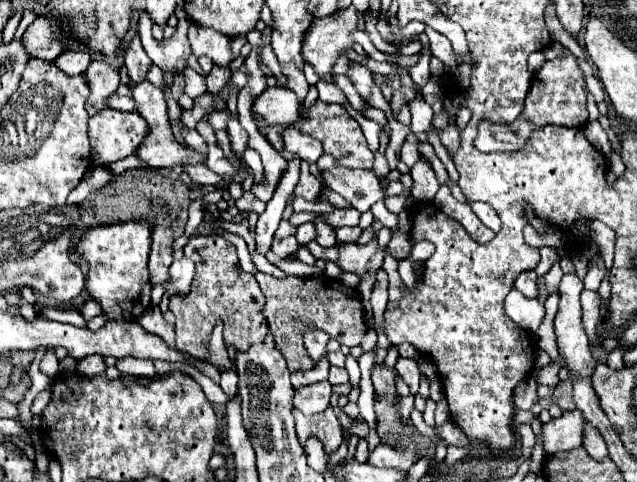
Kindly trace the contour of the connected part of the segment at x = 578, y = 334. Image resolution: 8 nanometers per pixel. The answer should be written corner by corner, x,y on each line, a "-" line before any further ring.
565,274
561,280
561,302
559,302
559,310
555,316
555,336
557,336
557,344
559,344
559,354
565,360
565,368
569,370
571,378
589,378
593,374
593,366
597,364
591,350
589,350
589,340
587,334
583,330
581,324
581,302
579,296
583,292
583,282
575,276
575,274

